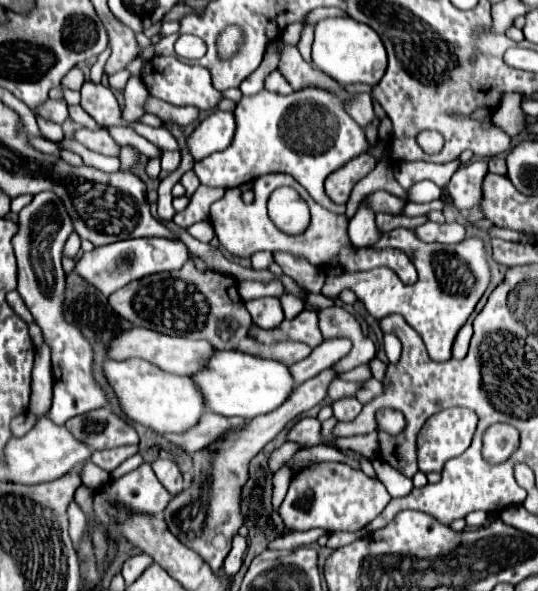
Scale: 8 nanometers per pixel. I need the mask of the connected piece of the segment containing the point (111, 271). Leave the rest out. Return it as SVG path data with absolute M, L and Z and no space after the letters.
M131 238L121 240L113 244L105 244L99 248L93 248L91 252L83 252L83 258L77 260L75 272L93 284L97 290L101 290L105 296L111 296L119 288L127 286L133 280L157 274L157 272L169 272L179 270L187 262L187 248L179 240L167 240L167 238Z

